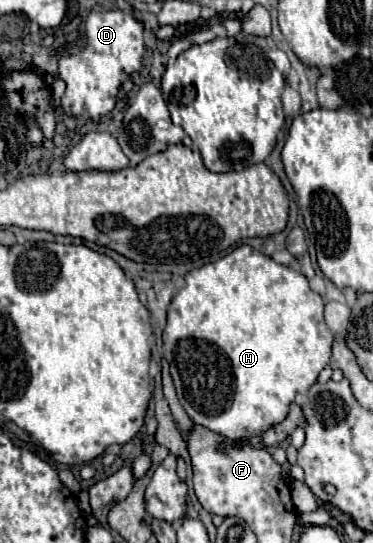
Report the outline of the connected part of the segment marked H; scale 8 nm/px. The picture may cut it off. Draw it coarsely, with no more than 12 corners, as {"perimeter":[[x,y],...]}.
{"perimeter":[[239,246],[163,334],[195,424],[259,436],[329,362],[323,298]]}

